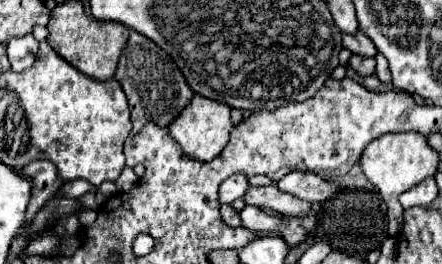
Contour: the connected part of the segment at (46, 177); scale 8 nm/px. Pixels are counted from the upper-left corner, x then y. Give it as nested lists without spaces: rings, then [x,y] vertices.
[[[50,160],[30,162],[18,174],[32,180],[32,196],[30,196],[28,212],[26,212],[26,220],[32,222],[38,208],[44,206],[54,194],[60,192],[60,188],[64,186],[64,180],[60,180],[56,166]]]

